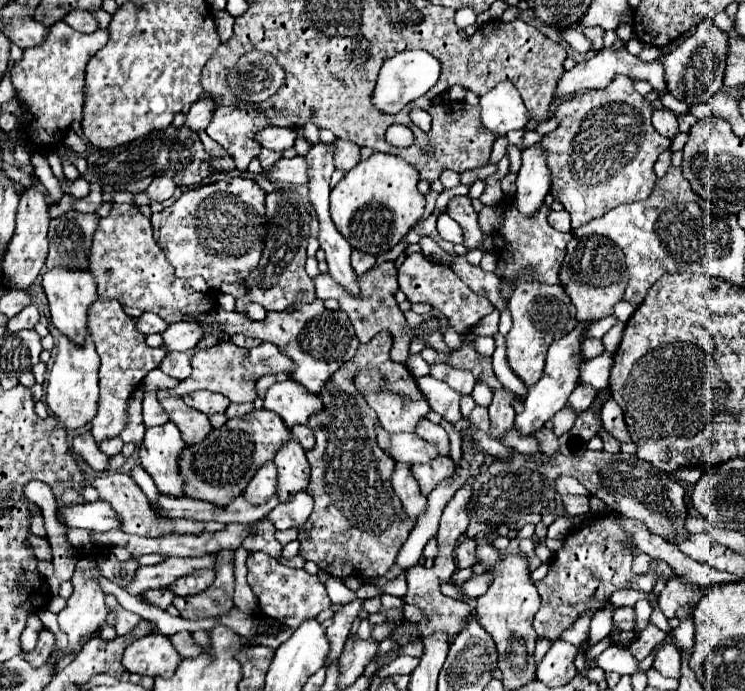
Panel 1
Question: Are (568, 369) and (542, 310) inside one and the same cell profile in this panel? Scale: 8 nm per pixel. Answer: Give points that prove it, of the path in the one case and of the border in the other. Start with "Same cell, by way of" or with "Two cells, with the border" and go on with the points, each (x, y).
Two cells, with the border (527, 386), (536, 383), (542, 376), (545, 358), (550, 345), (555, 340), (561, 339), (564, 335), (568, 335), (579, 324)

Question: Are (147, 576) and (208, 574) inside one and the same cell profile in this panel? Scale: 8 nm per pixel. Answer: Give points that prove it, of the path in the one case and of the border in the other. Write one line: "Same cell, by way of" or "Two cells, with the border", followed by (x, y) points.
Two cells, with the border (167, 588), (167, 586), (170, 583), (173, 583), (176, 579), (179, 579), (184, 575), (189, 575), (196, 569), (214, 569)

